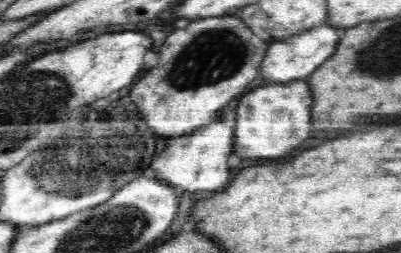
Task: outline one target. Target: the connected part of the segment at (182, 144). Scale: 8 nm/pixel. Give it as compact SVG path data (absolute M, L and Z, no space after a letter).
M218 117L215 123L197 128L191 135L173 137L167 149L159 155L157 161L153 161L155 178L161 182L173 186L175 191L215 191L227 185L229 181L229 157L234 154L233 149L233 127L223 122Z

